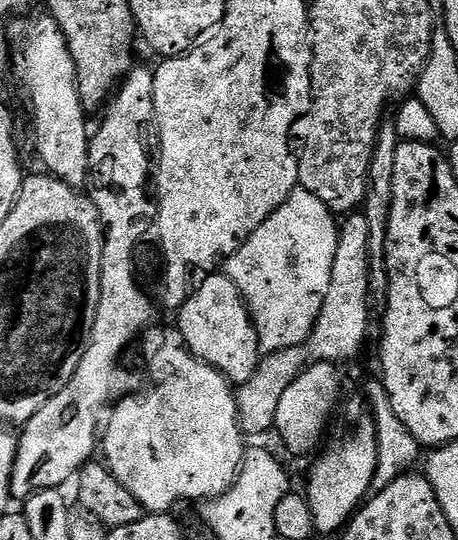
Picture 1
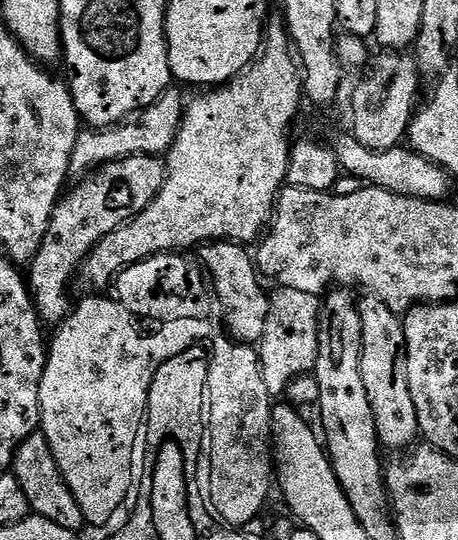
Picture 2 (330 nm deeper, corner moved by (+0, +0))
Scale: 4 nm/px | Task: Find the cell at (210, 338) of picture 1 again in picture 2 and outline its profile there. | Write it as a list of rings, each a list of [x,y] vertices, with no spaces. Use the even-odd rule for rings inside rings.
[[[231,240],[209,242],[199,249],[198,260],[210,277],[210,288],[215,303],[216,300],[220,303],[220,312],[224,315],[223,327],[228,336],[239,343],[256,346],[266,330],[269,293],[264,292],[265,285],[258,275],[255,259],[244,248],[247,247],[243,243]]]

